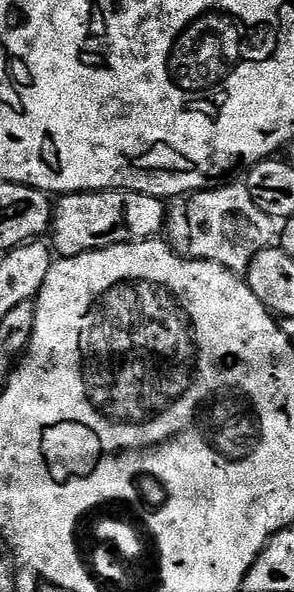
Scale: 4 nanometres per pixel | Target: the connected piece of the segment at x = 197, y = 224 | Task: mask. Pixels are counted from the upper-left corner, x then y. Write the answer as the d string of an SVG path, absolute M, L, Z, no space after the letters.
M224 184L207 191L194 192L186 202L190 230L190 256L229 267L234 275L246 276L253 257L272 246L275 221L260 211L246 184Z

